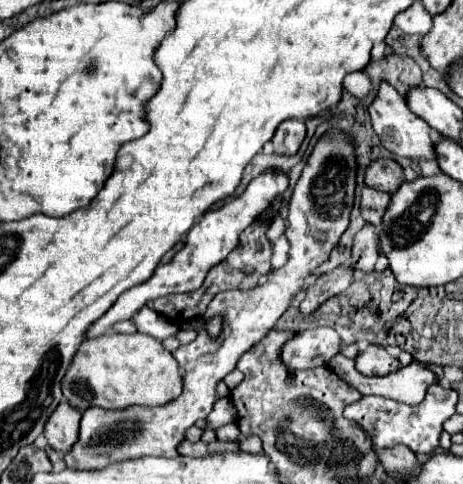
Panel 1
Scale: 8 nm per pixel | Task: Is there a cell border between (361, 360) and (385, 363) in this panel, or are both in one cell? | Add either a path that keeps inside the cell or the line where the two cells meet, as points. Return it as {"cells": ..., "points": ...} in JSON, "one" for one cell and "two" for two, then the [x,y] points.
{"cells":"one","points":[[373,361]]}

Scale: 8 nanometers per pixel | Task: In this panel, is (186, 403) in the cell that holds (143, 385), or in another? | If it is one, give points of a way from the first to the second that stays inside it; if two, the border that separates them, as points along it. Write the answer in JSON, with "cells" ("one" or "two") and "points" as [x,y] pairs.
{"cells":"two","points":[[93,407],[118,411],[135,406],[154,408],[164,406],[171,402],[171,400],[178,398],[183,393],[183,377],[182,370],[173,353]]}

